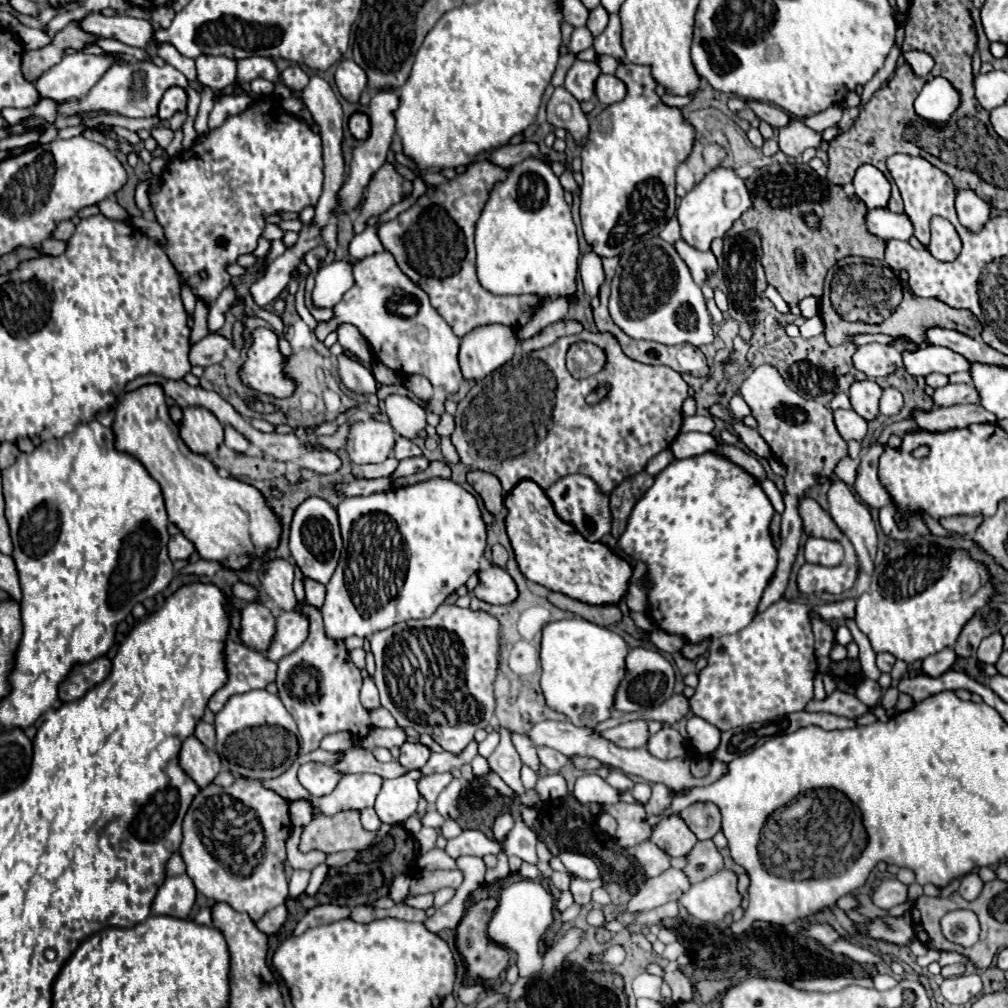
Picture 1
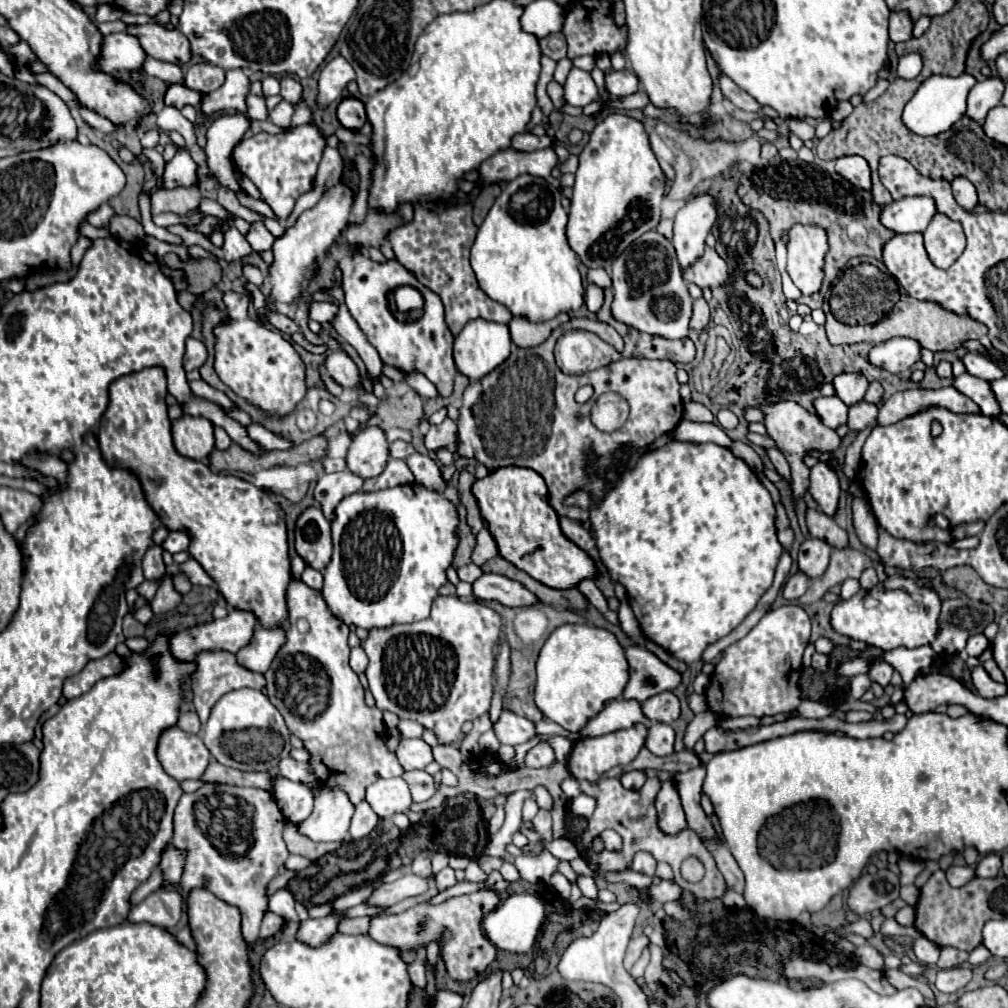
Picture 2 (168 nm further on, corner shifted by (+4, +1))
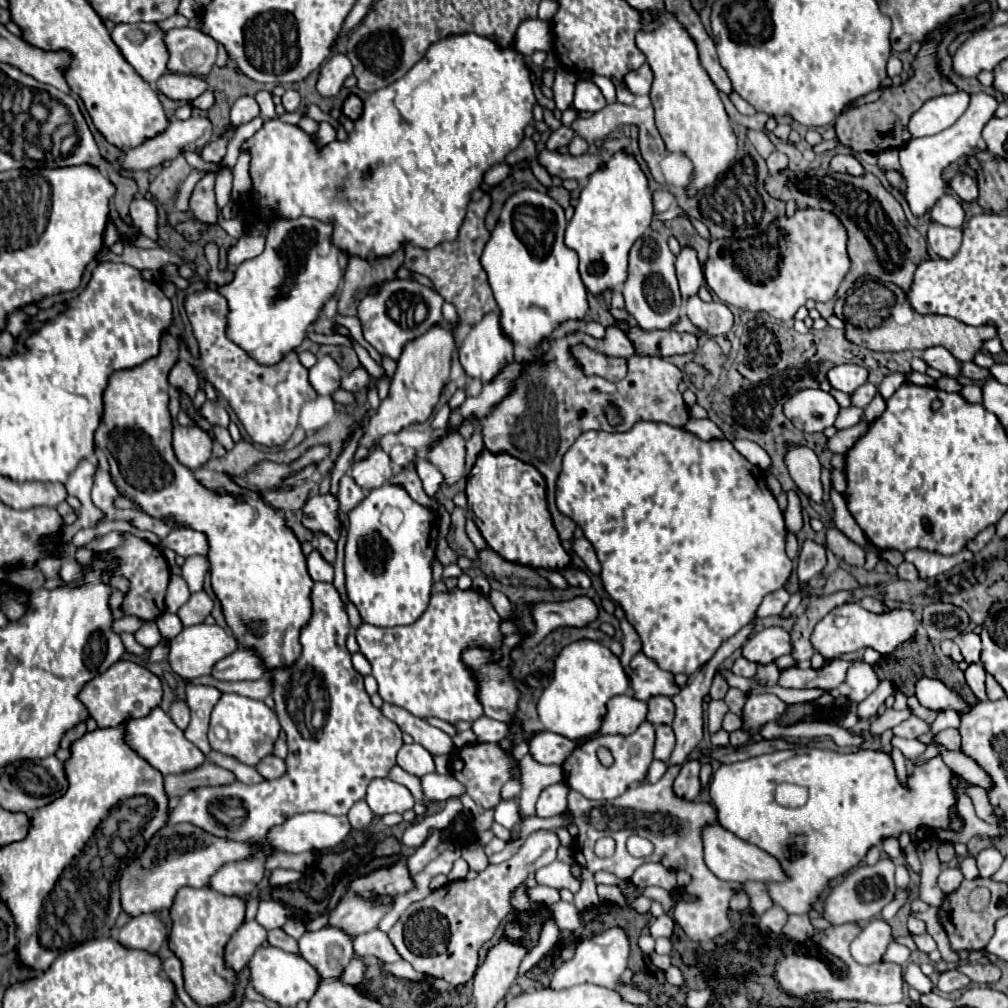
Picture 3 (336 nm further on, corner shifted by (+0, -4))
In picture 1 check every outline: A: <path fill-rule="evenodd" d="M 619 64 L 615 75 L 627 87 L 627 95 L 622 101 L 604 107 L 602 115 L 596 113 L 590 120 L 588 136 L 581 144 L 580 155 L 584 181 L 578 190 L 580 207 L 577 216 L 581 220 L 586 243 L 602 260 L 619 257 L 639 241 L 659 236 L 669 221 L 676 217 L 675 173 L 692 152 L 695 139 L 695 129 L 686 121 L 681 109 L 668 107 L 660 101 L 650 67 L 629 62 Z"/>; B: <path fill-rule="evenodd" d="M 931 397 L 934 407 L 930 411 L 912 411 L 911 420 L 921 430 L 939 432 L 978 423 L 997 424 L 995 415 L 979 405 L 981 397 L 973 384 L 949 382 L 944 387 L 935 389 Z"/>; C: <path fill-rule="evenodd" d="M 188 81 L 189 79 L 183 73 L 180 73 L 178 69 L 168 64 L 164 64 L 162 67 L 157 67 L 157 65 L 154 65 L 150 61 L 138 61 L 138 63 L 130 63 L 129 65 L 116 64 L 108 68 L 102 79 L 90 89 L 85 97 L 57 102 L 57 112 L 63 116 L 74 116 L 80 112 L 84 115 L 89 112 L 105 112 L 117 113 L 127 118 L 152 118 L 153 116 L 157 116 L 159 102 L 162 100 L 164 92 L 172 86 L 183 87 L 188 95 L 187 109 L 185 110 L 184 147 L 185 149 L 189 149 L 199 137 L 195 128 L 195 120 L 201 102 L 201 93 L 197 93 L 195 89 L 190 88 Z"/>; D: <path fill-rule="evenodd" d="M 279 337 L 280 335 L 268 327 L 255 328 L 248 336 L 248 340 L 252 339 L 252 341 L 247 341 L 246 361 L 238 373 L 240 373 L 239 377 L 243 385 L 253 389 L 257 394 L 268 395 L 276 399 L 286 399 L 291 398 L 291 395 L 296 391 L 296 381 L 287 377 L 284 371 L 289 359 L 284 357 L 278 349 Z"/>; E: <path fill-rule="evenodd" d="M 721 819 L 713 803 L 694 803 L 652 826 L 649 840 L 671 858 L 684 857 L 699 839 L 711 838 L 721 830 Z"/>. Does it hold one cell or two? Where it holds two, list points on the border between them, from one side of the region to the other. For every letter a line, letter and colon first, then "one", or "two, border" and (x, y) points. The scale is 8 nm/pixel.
A: one
B: two, border (978, 404), (955, 403), (945, 406), (934, 406)
C: one
D: one
E: two, border (680, 814), (685, 824), (699, 838)

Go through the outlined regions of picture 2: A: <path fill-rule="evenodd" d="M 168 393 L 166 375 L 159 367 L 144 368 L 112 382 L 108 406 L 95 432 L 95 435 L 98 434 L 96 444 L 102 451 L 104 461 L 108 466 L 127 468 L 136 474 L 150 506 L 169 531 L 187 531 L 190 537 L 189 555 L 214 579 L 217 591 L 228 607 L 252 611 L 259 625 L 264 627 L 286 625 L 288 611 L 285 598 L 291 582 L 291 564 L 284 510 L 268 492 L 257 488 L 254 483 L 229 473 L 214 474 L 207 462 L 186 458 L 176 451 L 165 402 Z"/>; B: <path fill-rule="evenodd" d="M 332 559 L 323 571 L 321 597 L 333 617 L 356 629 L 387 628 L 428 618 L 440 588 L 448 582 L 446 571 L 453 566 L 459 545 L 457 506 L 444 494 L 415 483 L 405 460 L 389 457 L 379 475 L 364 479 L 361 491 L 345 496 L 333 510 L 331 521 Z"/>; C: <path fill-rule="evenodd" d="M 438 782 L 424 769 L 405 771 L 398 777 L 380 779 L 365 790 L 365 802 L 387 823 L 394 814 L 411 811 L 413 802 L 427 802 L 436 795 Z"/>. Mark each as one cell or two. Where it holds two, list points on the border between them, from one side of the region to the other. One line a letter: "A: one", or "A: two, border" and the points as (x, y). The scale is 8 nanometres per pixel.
A: one
B: two, border (414, 483), (385, 487), (373, 491), (361, 491)
C: two, border (403, 776), (409, 789), (413, 801)

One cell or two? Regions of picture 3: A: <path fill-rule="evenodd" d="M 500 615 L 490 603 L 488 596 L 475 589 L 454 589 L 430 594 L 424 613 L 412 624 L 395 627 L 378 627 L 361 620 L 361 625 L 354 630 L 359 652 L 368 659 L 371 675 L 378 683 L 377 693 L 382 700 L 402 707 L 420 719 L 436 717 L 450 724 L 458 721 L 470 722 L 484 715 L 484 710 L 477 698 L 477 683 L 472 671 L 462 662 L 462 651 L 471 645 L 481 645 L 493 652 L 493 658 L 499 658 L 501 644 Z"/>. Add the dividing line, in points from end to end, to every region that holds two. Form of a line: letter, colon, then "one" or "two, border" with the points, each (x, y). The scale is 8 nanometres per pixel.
A: one

